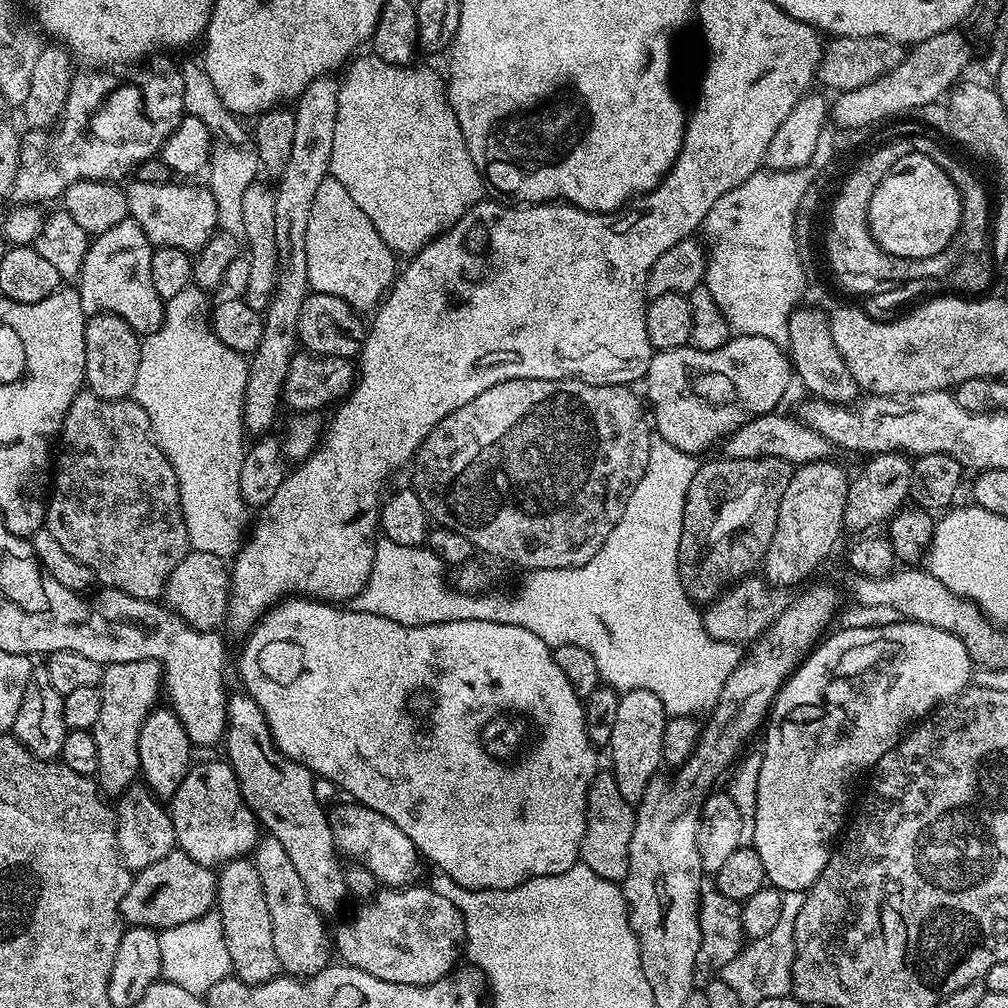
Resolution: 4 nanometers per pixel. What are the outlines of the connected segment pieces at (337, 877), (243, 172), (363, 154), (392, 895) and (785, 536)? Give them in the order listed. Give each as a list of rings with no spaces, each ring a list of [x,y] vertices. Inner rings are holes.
[[[232,694],[228,698],[226,760],[232,766],[232,775],[238,778],[240,799],[248,803],[248,809],[256,815],[261,829],[282,842],[290,862],[294,862],[294,870],[298,870],[302,878],[302,886],[306,886],[310,906],[331,918],[348,896],[348,880],[340,869],[341,857],[332,841],[329,813],[326,808],[324,812],[316,797],[317,781],[310,768],[286,758],[286,754],[278,750],[258,702],[247,694],[239,695]]]
[[[186,58],[183,60],[178,75],[183,80],[184,86],[184,111],[187,115],[197,116],[208,131],[210,151],[206,173],[208,180],[206,187],[214,194],[216,203],[216,223],[221,233],[239,237],[243,230],[242,224],[242,197],[246,188],[258,180],[262,169],[260,155],[256,149],[253,133],[243,128],[241,117],[224,105],[222,98],[218,98],[218,90],[214,90],[214,82],[206,74],[203,65]]]
[[[371,54],[359,56],[347,65],[340,84],[334,150],[328,163],[330,176],[346,186],[346,194],[358,202],[358,210],[382,234],[382,242],[397,257],[411,258],[441,232],[458,223],[475,204],[481,203],[486,180],[466,146],[464,128],[458,126],[456,109],[448,100],[443,75],[439,76],[432,68],[382,62],[382,58]]]
[[[409,886],[407,888],[389,888],[381,887],[380,893],[373,898],[369,904],[364,904],[349,920],[344,920],[334,930],[334,952],[336,952],[343,963],[349,964],[352,968],[362,970],[366,974],[370,974],[374,978],[378,978],[382,982],[394,982],[395,984],[405,984],[406,986],[422,986],[423,984],[433,984],[438,982],[455,969],[456,961],[459,956],[462,956],[462,945],[464,942],[464,919],[458,910],[458,906],[454,906],[454,902],[450,902],[450,898],[442,898],[442,894],[438,894],[431,886]]]
[[[829,458],[799,465],[782,494],[774,538],[770,538],[762,565],[763,579],[781,590],[789,590],[795,584],[803,585],[807,576],[814,575],[816,567],[835,550],[840,532],[845,531],[844,511],[850,472],[834,461]]]

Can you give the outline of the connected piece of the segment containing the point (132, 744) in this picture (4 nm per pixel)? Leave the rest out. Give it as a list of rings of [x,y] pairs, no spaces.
[[[153,658],[150,660],[139,660],[138,662],[118,662],[109,664],[104,669],[102,678],[98,685],[100,697],[102,698],[102,710],[98,714],[98,722],[92,727],[91,734],[94,743],[98,745],[98,770],[94,777],[101,793],[108,798],[119,798],[130,785],[137,783],[140,776],[140,759],[138,758],[138,734],[151,714],[153,708],[157,707],[160,696],[160,683],[165,683],[166,672],[161,661]]]

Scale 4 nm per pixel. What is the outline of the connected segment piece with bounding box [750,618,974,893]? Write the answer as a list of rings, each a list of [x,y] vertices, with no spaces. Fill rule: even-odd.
[[[900,618],[894,624],[879,624],[877,628],[845,626],[841,632],[830,636],[821,639],[812,651],[801,659],[792,675],[784,681],[783,688],[780,689],[780,693],[776,695],[776,700],[772,704],[772,711],[766,721],[766,731],[763,733],[765,736],[764,749],[762,749],[762,770],[758,770],[756,817],[750,821],[750,836],[752,832],[753,841],[751,840],[751,843],[762,858],[767,883],[771,887],[779,888],[781,893],[804,892],[811,888],[813,882],[822,874],[829,855],[833,851],[834,841],[842,832],[842,824],[840,828],[839,820],[843,818],[844,811],[848,808],[848,795],[852,792],[852,783],[863,774],[864,768],[865,772],[875,768],[882,754],[889,752],[900,741],[909,726],[923,720],[937,706],[959,696],[965,688],[969,687],[974,676],[974,665],[970,654],[964,643],[953,632],[947,632],[929,624],[919,624],[916,620]]]

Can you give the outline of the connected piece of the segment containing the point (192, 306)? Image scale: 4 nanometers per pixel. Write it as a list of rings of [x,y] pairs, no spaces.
[[[190,286],[182,290],[182,294],[174,294],[174,298],[166,301],[164,322],[160,329],[143,337],[132,396],[142,406],[142,410],[146,410],[152,427],[152,438],[172,463],[178,480],[178,494],[182,518],[186,522],[189,549],[232,558],[239,552],[250,528],[250,509],[240,499],[242,462],[246,451],[244,391],[248,360],[241,353],[230,350],[230,346],[222,343],[212,332],[212,325],[206,319],[210,308],[208,298],[210,296],[207,291]]]

